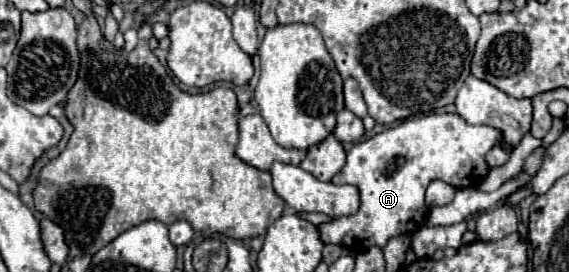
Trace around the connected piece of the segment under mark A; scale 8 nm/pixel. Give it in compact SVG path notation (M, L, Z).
M431 113L420 117L419 115L409 117L393 129L387 129L371 139L355 143L347 153L345 167L331 181L335 185L345 185L345 183L355 185L361 193L361 207L351 217L337 217L333 223L319 225L321 241L343 245L355 253L361 253L363 249L369 249L373 245L383 249L391 237L401 237L403 233L413 235L425 225L429 215L429 207L425 203L427 185L435 179L451 183L457 189L481 185L481 181L489 175L489 165L485 161L485 155L495 145L501 143L503 143L503 133L499 129L469 125L457 113Z

